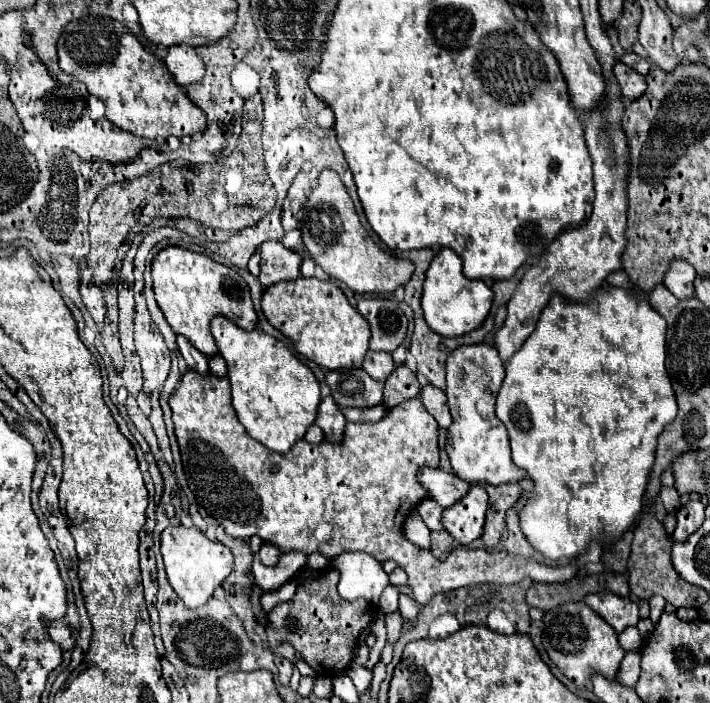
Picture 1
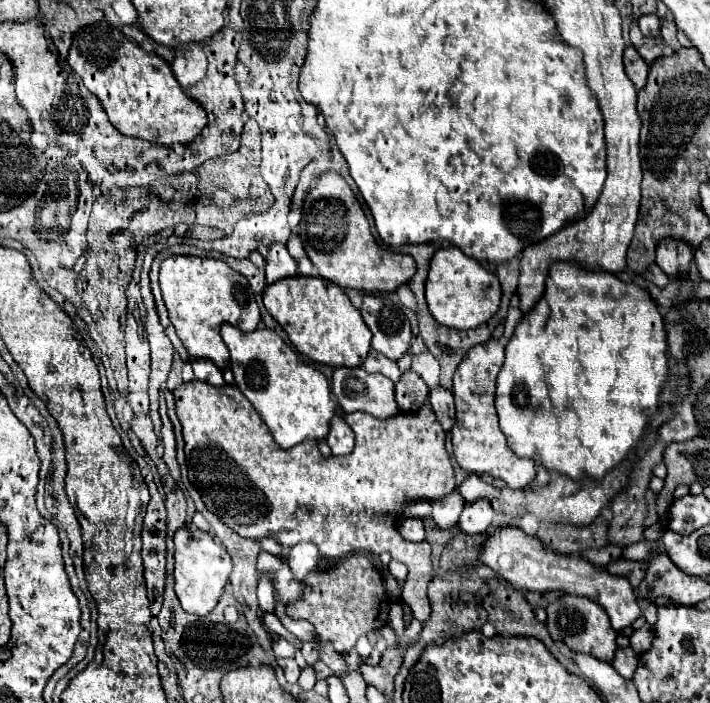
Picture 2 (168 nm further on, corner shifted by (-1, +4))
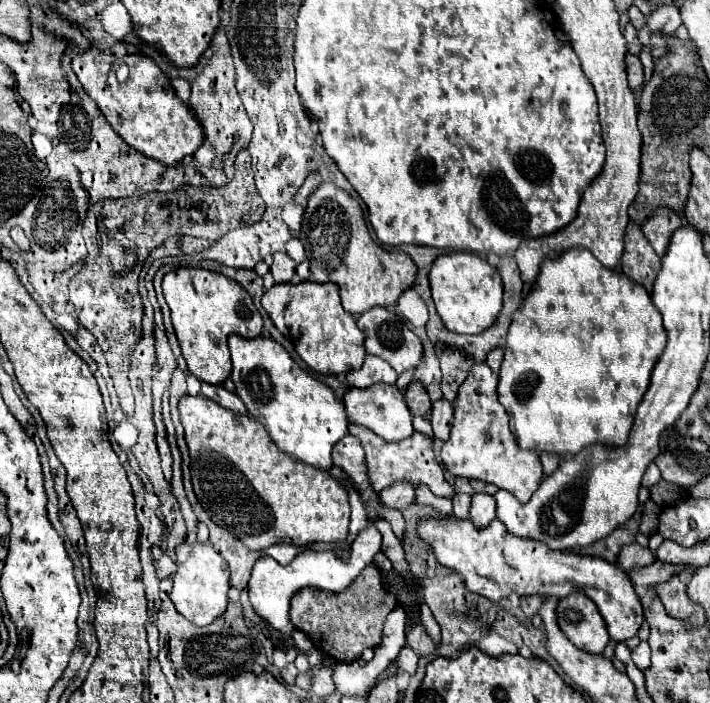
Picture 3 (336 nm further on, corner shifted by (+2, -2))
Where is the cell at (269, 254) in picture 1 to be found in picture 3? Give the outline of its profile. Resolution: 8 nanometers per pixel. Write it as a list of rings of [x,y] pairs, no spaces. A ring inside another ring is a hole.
[[[283,252],[273,254],[271,274],[273,274],[275,282],[277,282],[277,284],[279,284],[279,282],[289,282],[289,280],[293,278],[293,274],[295,274],[295,266],[297,266],[297,264],[295,264],[287,254],[283,254]]]

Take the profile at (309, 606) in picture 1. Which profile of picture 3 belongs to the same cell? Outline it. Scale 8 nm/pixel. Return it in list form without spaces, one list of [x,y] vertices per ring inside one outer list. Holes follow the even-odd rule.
[[[369,564],[343,592],[301,590],[291,602],[291,622],[305,632],[315,648],[333,656],[337,662],[353,662],[365,648],[375,648],[383,636],[385,616],[395,608],[397,600],[381,584],[379,570]]]

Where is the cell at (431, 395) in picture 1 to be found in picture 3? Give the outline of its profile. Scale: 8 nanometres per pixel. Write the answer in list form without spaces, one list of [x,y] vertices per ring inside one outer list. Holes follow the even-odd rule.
[[[439,398],[433,402],[431,410],[431,424],[433,424],[433,438],[435,440],[447,440],[451,432],[453,422],[453,404],[445,398]]]

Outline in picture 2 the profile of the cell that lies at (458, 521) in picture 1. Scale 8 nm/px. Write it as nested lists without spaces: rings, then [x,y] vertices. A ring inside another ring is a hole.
[[[480,498],[468,504],[458,522],[460,530],[466,534],[484,534],[494,522],[494,508],[488,500]]]

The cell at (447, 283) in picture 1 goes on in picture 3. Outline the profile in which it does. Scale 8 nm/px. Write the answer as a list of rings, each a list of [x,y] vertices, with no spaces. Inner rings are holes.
[[[453,252],[439,256],[429,272],[429,284],[437,314],[443,320],[445,328],[451,332],[479,334],[495,322],[501,310],[503,286],[497,270],[491,268],[485,258],[473,256],[469,252]]]

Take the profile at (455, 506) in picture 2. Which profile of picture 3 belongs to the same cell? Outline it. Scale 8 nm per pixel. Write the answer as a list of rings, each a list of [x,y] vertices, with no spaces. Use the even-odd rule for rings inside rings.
[[[455,494],[453,496],[453,516],[457,520],[469,518],[469,506],[471,506],[471,496],[467,496],[467,494]]]

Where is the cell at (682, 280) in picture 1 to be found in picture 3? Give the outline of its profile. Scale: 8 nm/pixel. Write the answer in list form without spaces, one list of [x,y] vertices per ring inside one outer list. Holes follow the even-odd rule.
[[[657,210],[649,222],[643,226],[645,238],[651,242],[657,256],[665,256],[673,232],[683,226],[683,218],[679,214],[669,214],[669,210]]]

